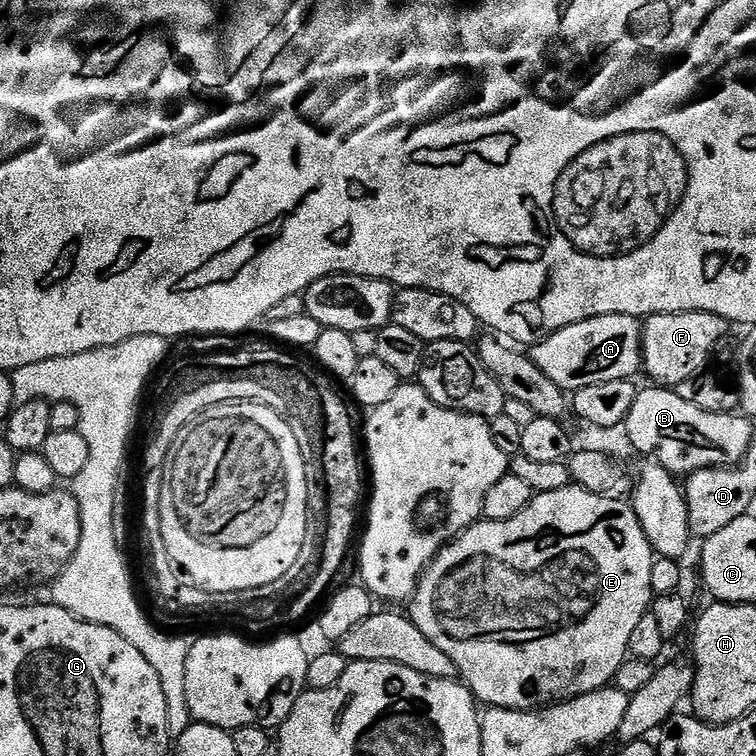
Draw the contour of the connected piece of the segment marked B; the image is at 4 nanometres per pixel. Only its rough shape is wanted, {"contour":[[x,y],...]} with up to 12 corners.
{"contour":[[637,391],[628,440],[673,474],[739,465],[743,414]]}

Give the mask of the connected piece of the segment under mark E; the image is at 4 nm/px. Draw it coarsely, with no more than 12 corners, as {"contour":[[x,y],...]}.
{"contour":[[627,499],[483,518],[410,618],[481,705],[607,688],[650,611]]}

